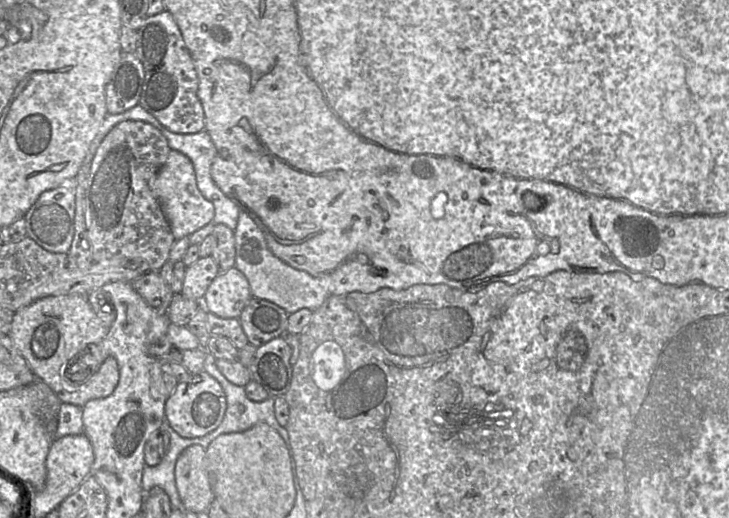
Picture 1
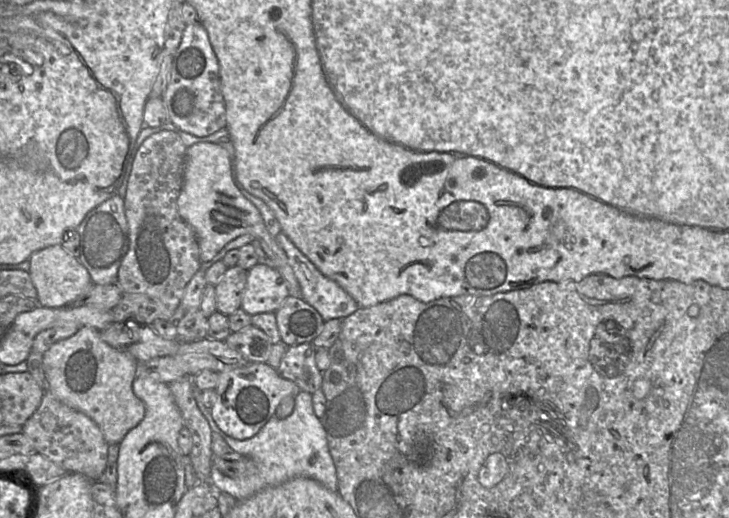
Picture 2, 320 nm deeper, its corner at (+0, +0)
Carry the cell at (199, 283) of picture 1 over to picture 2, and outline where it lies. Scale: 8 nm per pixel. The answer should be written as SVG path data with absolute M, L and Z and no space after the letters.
M239 266L227 268L220 282L215 285L217 312L229 316L241 307L247 271Z

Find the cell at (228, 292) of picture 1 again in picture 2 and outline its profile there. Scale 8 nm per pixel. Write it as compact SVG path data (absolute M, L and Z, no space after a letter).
M258 263L247 271L241 307L249 315L275 313L289 296L285 280L274 268Z

